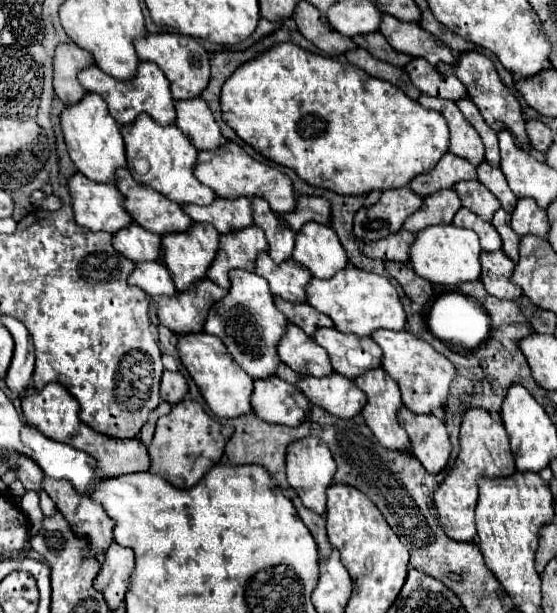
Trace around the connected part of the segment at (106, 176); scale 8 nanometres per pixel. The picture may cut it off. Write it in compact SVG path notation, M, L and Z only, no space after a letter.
M88 93L86 101L66 107L60 115L60 125L66 141L66 149L74 165L88 179L98 183L116 183L116 169L126 167L126 149L120 133L120 125L108 113L108 107L100 95Z

